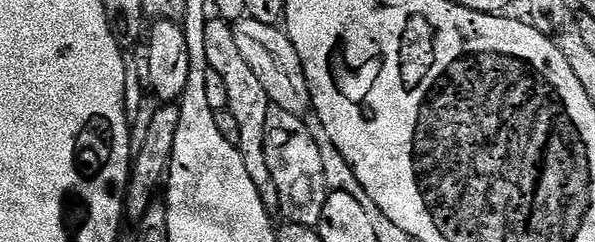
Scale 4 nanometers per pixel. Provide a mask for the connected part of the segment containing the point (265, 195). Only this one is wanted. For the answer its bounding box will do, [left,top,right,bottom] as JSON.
[204,18,280,214]

